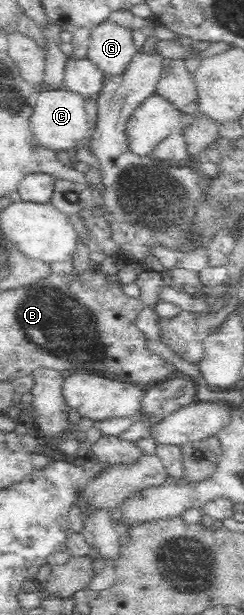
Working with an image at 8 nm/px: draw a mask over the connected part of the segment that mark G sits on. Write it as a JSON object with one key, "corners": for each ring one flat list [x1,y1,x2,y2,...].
{"corners":[[103,23,90,32,88,60,105,79,119,79,136,54,131,31,114,23]]}

